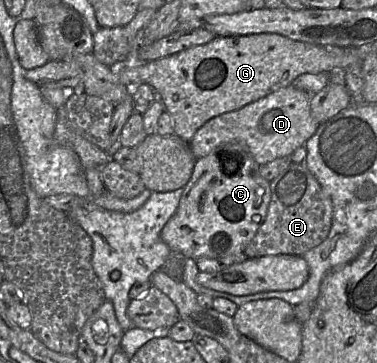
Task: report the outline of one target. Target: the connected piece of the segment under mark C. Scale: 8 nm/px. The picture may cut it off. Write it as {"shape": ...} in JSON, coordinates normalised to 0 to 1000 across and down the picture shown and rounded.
{"shape":[[[605,410],[605,419],[607,416],[621,416],[629,433],[631,424],[637,424],[637,441],[634,435],[581,435],[586,427],[576,427],[576,419],[560,421],[538,435],[520,441],[507,488],[485,515],[469,579],[435,620],[424,642],[430,664],[448,680],[454,694],[475,697],[491,711],[507,711],[515,716],[523,716],[525,711],[586,713],[618,700],[631,700],[637,694],[647,697],[650,678],[676,650],[692,612],[708,590],[711,567],[719,548],[716,499],[708,499],[690,485],[690,463],[682,457],[682,449],[666,433],[660,419],[637,416],[634,410]]]}

